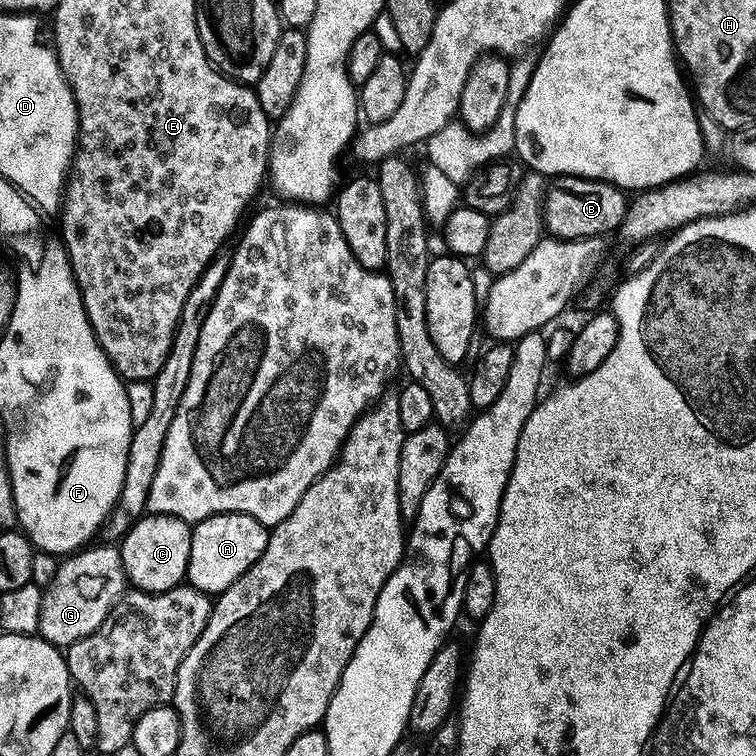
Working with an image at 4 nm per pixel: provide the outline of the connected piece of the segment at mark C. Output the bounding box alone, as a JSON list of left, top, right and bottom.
[119,515,193,592]

